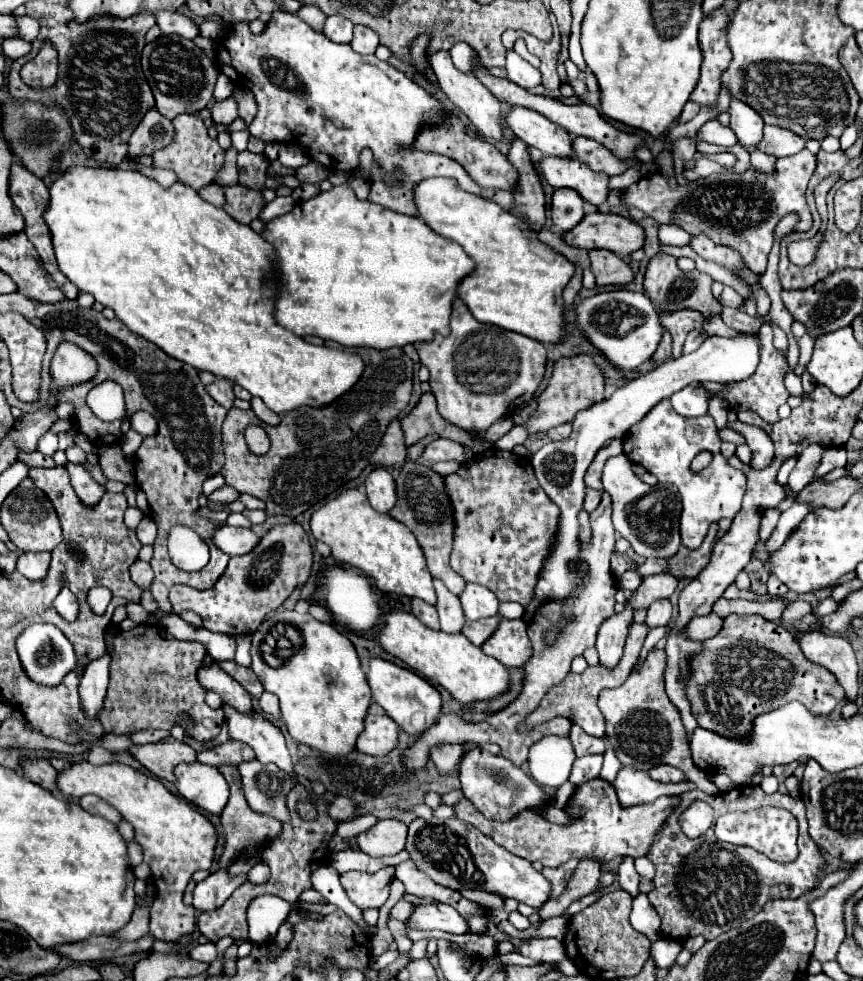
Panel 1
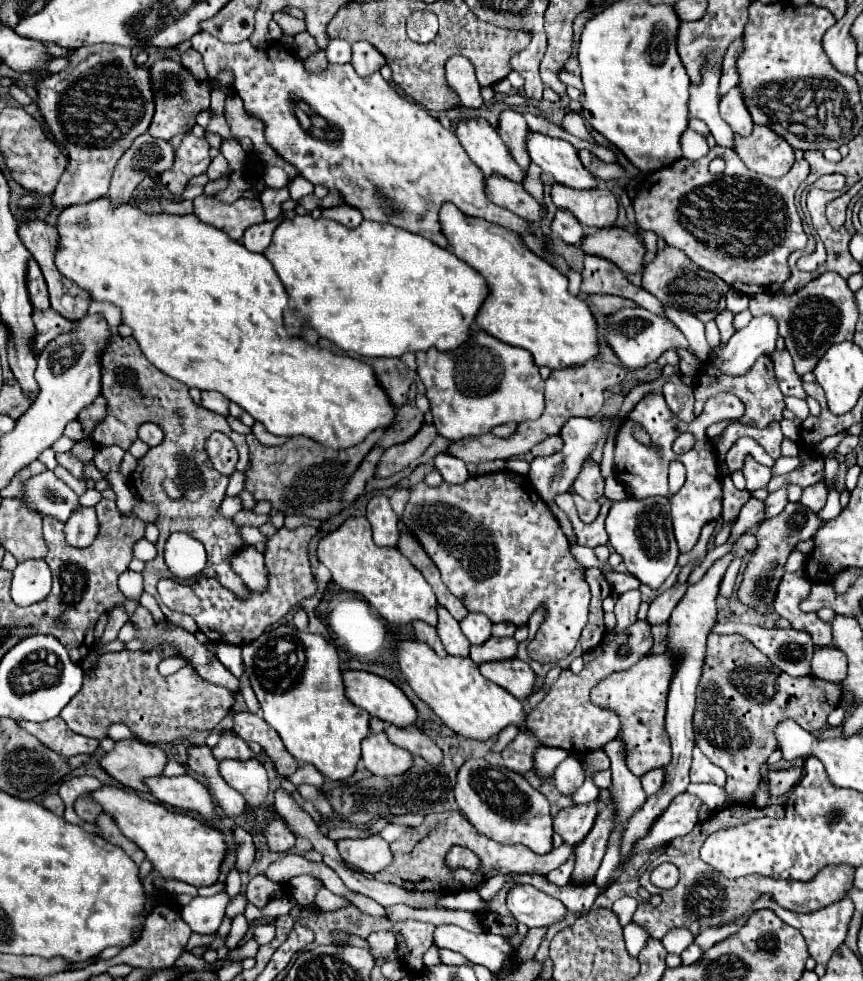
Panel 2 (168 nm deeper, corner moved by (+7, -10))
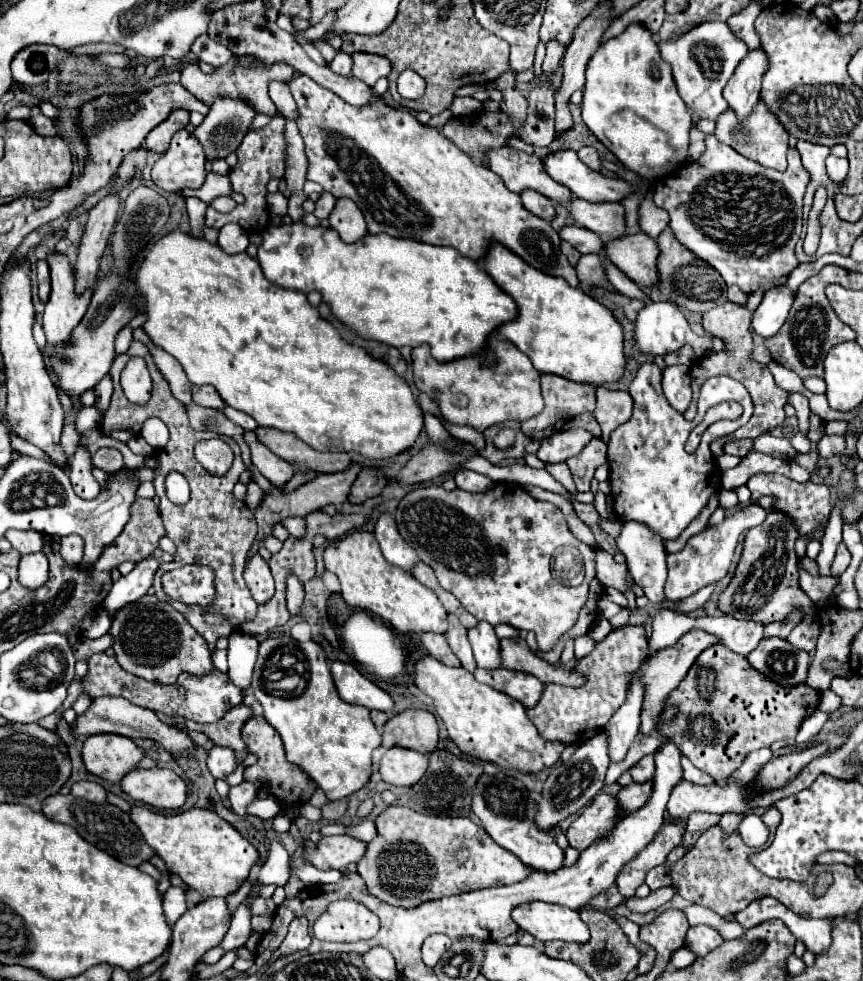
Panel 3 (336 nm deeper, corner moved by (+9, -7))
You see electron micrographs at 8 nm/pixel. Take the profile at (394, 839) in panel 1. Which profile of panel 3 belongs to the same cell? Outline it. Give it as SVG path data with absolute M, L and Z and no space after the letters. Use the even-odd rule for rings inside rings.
M336 835L336 837L322 837L316 843L316 849L312 853L304 853L306 859L322 871L344 871L348 863L358 863L358 859L364 857L366 843L352 839L348 835Z

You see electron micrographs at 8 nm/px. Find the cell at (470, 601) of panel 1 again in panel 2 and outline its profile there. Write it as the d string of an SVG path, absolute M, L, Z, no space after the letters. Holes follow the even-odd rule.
M468 612L468 616L460 622L460 628L462 628L464 636L470 640L470 644L482 644L484 640L490 638L492 622L490 622L490 618L484 616L484 614Z

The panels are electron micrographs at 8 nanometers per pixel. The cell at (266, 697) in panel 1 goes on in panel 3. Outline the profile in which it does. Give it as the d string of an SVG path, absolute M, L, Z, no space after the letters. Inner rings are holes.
M246 633L230 635L228 647L228 675L234 685L240 689L248 689L254 673L254 663L258 659L258 639Z

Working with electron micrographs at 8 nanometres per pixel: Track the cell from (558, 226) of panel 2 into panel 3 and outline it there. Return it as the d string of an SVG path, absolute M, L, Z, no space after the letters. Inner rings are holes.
M570 225L570 227L564 227L560 231L560 237L568 243L572 243L582 255L586 253L600 253L604 249L604 241L600 235L588 231L588 229L580 229L576 225Z

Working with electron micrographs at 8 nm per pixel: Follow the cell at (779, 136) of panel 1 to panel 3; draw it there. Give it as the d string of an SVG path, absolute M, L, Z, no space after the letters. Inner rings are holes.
M762 101L756 103L754 111L742 121L738 121L734 111L724 111L716 119L714 135L716 135L718 141L730 145L740 155L744 155L744 157L748 157L748 159L752 159L752 161L756 161L764 167L770 167L770 169L776 169L776 171L786 171L786 149L788 149L786 129L782 127L782 123L778 123L774 119L774 115L770 115L770 109Z

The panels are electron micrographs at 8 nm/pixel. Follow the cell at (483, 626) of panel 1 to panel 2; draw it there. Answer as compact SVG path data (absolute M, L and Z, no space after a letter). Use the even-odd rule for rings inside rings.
M490 636L484 646L472 646L470 648L470 658L476 664L482 662L494 662L494 660L506 660L516 656L516 640L514 638L494 638Z

